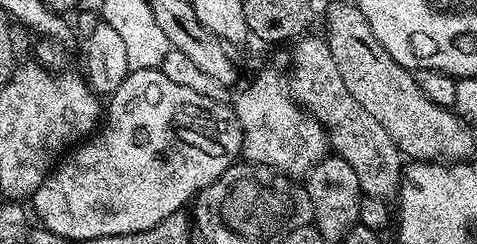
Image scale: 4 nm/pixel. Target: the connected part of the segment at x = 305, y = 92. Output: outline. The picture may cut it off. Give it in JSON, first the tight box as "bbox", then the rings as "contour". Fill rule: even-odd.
{"bbox":[286,38,404,200],"contour":[[[300,38],[290,48],[291,79],[289,75],[286,84],[292,99],[327,128],[330,150],[353,165],[353,173],[357,173],[357,181],[364,195],[394,200],[403,181],[404,156],[393,137],[389,137],[385,128],[373,121],[373,116],[353,98],[353,93],[345,89],[345,81],[341,81],[337,61],[333,61],[326,38],[311,38]]]}

